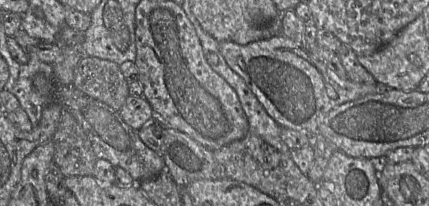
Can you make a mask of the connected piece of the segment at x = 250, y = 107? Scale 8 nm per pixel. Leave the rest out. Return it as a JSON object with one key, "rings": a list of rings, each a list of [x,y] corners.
{"rings":[[[219,53],[218,65],[210,66],[237,93],[249,123],[249,131],[257,134],[278,151],[290,154],[291,150],[281,138],[282,127],[268,115],[245,81],[228,66],[222,53]]]}

